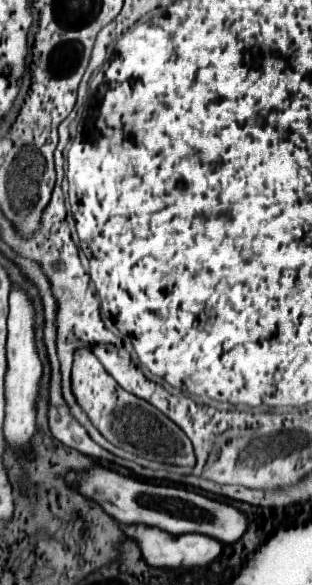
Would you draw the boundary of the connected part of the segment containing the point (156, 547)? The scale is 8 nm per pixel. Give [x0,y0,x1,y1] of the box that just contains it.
[122,525,220,569]

